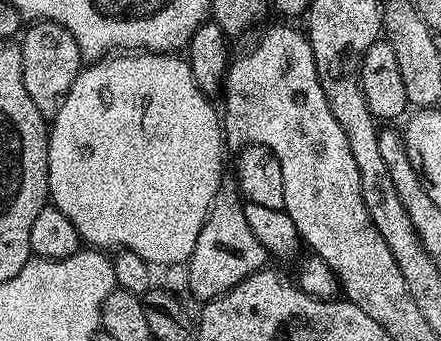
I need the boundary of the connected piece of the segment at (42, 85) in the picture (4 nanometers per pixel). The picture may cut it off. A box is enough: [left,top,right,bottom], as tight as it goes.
[19,20,83,118]

